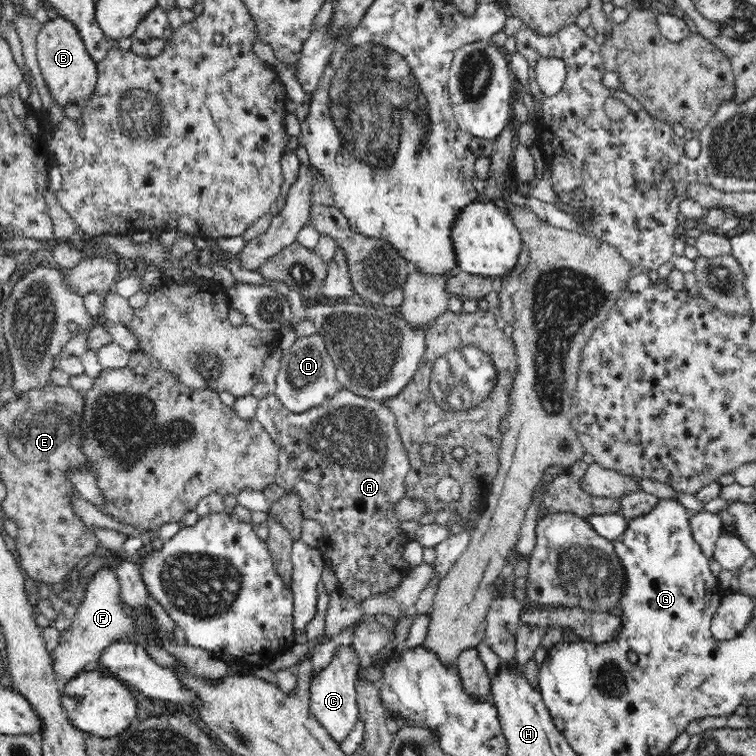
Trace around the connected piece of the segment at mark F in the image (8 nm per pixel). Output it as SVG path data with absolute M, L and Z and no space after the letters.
M114 566L100 567L87 580L84 600L77 608L69 628L62 632L59 643L50 652L56 679L64 678L70 681L81 671L94 667L104 648L115 643L121 635L128 635L129 631L133 630L132 621L124 612L120 592L120 583Z

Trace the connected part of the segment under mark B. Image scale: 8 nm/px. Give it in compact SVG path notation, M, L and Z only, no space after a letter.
M58 16L42 24L37 36L37 61L52 98L62 109L66 104L78 104L82 109L91 100L99 77L97 62L69 20Z

